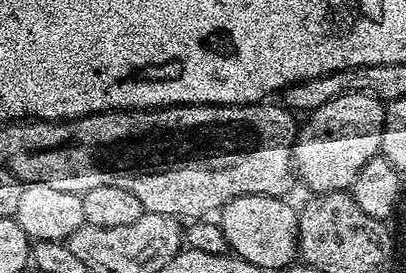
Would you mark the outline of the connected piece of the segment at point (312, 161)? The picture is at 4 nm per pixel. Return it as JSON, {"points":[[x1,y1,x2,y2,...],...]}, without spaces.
{"points":[[353,93,340,95,324,107,315,109,301,122,294,138,294,168,299,182,310,188,311,194,337,193,349,190,350,184,360,175,360,167,368,163,368,159,379,156,382,148,382,124,386,122,386,105,377,101,372,95]]}

